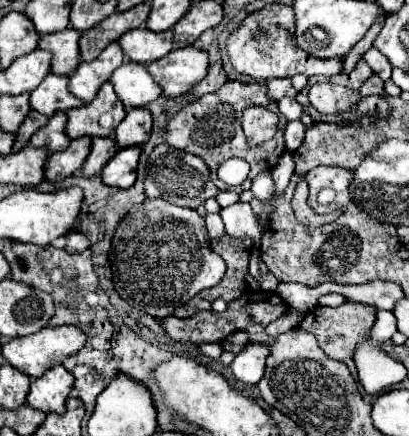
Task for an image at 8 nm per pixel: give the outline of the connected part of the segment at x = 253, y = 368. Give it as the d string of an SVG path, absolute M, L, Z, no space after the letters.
M249 343L233 359L233 363L229 367L231 367L233 375L237 377L237 381L247 383L247 385L255 385L263 377L267 355L269 355L269 347L267 345L251 345Z

